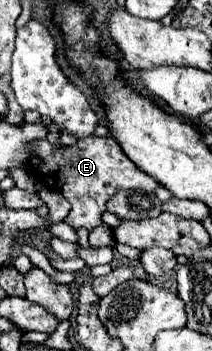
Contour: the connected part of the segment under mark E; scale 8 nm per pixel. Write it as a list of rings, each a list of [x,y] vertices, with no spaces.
[[[90,136],[78,140],[74,146],[58,146],[58,148],[52,146],[48,140],[40,140],[30,150],[28,170],[46,188],[60,192],[72,204],[64,222],[74,230],[86,228],[88,232],[92,232],[98,226],[106,226],[102,222],[102,214],[106,212],[106,202],[112,196],[116,196],[118,190],[128,188],[128,190],[156,192],[160,186],[152,176],[136,168],[136,164],[124,154],[120,144],[112,136],[108,138]]]

